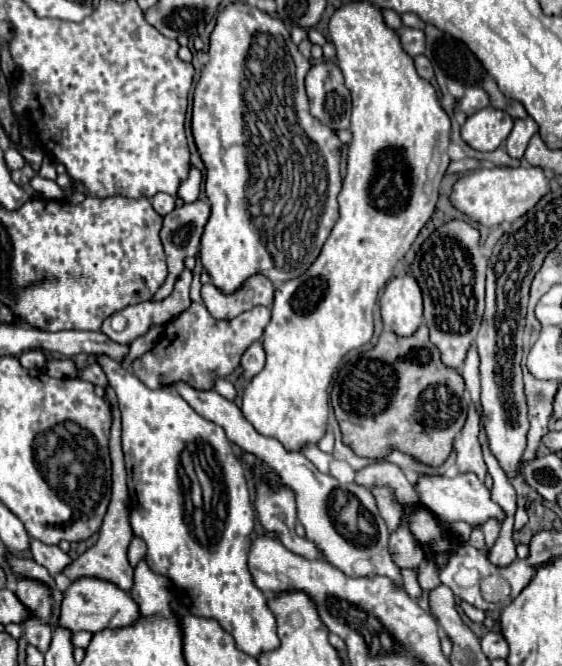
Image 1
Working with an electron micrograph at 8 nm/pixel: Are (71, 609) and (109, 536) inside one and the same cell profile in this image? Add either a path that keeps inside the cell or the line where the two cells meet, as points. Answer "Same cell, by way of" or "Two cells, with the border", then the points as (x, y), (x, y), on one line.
Two cells, with the border (72, 581), (87, 577), (109, 580), (109, 583), (114, 583), (117, 587), (120, 587), (122, 590), (125, 590), (127, 593), (129, 593)

